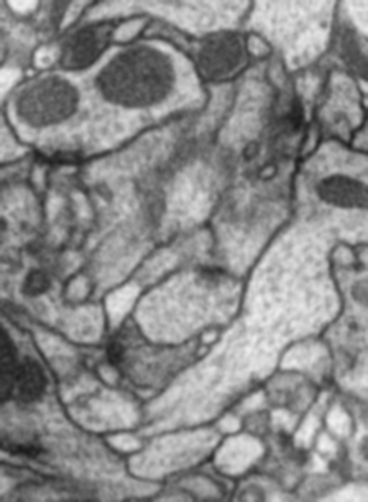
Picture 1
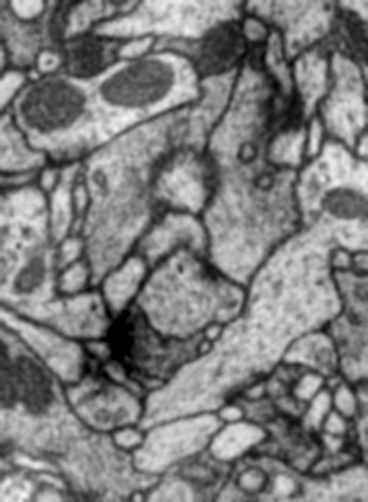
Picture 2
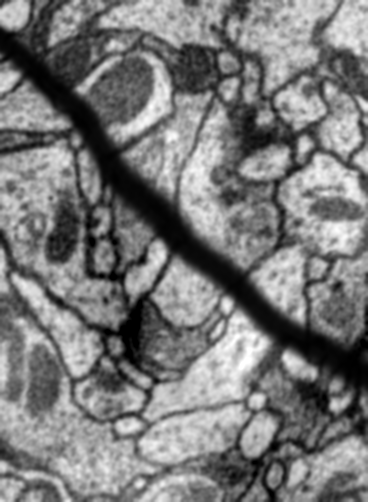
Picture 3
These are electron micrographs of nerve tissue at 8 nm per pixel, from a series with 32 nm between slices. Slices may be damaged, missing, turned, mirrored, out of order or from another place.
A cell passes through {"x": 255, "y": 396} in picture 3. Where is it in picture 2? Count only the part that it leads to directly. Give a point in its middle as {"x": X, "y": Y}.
{"x": 231, "y": 412}

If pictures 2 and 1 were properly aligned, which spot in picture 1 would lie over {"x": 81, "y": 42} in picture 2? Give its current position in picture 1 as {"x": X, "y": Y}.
{"x": 74, "y": 32}

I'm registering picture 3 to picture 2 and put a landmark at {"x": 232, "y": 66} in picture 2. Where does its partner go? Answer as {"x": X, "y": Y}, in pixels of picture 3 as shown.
{"x": 204, "y": 92}

